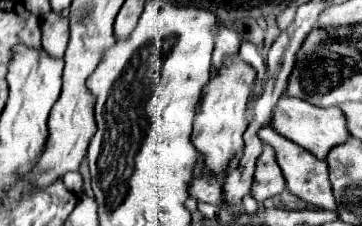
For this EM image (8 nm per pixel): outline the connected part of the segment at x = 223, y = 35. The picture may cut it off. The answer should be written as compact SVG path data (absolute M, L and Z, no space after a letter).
M222 26L218 28L218 34L216 34L216 42L214 42L214 54L212 54L212 64L214 68L218 70L222 66L222 60L224 56L228 54L236 54L240 48L240 38L234 30Z

